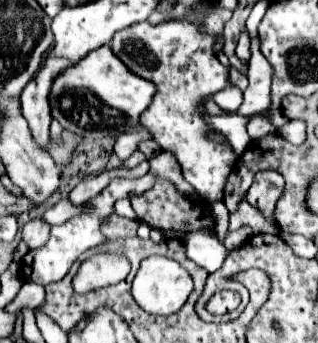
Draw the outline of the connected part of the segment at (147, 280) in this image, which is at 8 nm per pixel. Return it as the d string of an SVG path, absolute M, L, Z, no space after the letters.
M158 255L142 260L134 281L132 281L132 295L152 315L176 313L184 305L184 301L188 299L192 289L194 289L194 283L192 283L192 277L188 275L188 271L184 267L180 267L180 263Z

